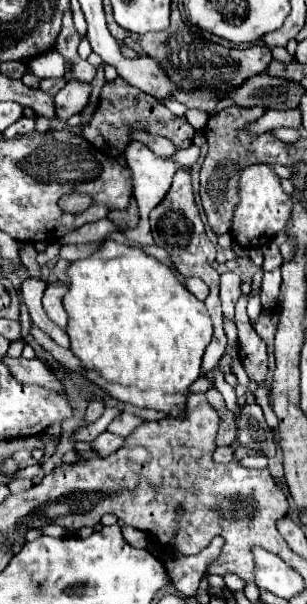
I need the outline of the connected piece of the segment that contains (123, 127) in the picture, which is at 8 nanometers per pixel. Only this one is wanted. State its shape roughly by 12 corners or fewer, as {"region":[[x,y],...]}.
{"region":[[117,76],[83,136],[121,158],[131,128],[191,144],[195,130]]}

